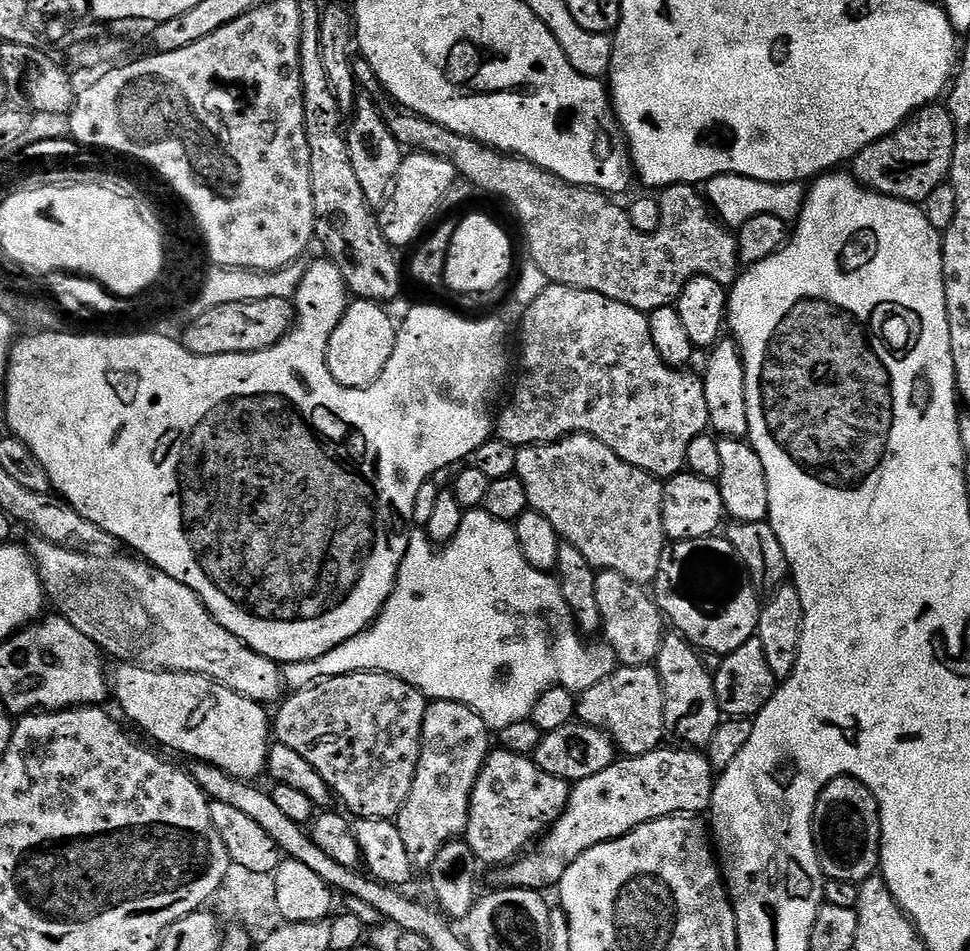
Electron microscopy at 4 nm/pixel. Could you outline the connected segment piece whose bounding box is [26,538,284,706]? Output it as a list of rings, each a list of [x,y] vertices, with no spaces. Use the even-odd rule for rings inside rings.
[[[32,538],[32,541],[27,541],[26,547],[28,551],[32,553],[32,561],[36,563],[36,568],[42,574],[46,573],[44,591],[47,594],[47,597],[51,600],[51,603],[53,600],[54,603],[60,604],[60,608],[58,608],[59,615],[63,616],[65,620],[70,621],[74,626],[74,630],[82,630],[82,634],[86,634],[86,638],[90,638],[92,642],[100,647],[101,653],[109,654],[108,652],[112,652],[112,656],[116,659],[116,662],[134,664],[141,668],[153,668],[156,672],[198,673],[199,676],[208,676],[212,680],[225,685],[228,689],[234,690],[239,696],[248,697],[252,701],[258,701],[265,706],[273,705],[271,704],[272,702],[275,701],[274,703],[277,703],[283,697],[282,690],[284,691],[284,683],[281,667],[264,655],[260,655],[256,651],[250,650],[240,639],[235,638],[235,636],[230,634],[225,627],[222,627],[221,624],[209,614],[209,611],[206,610],[204,604],[201,603],[197,595],[194,594],[188,586],[182,585],[182,582],[170,578],[170,574],[158,570],[145,560],[132,556],[129,556],[130,558],[128,558],[126,556],[120,556],[121,554],[104,555],[103,553],[91,553],[87,550],[63,548],[54,542],[39,538]]]

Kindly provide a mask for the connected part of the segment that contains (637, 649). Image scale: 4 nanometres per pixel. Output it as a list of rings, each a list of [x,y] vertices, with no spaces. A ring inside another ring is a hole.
[[[597,571],[596,581],[598,611],[602,613],[602,636],[617,661],[623,666],[652,664],[666,635],[666,620],[655,599],[649,593],[647,596],[641,585],[622,578],[622,574]]]

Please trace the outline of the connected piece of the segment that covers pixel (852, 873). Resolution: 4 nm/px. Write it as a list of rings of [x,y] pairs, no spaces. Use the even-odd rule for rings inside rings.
[[[853,776],[834,778],[820,792],[816,809],[812,811],[812,843],[816,845],[820,871],[827,879],[861,884],[877,875],[880,866],[880,807],[862,781]]]

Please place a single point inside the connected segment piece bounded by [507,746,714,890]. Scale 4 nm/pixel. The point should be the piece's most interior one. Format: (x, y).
(633, 791)

